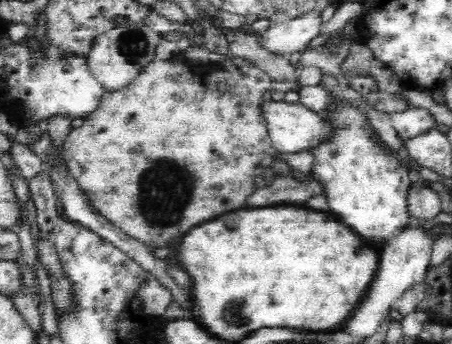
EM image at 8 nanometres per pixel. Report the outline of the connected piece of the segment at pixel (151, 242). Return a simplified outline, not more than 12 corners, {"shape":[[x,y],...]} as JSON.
{"shape":[[154,57],[63,163],[129,239],[242,209],[273,79]]}

